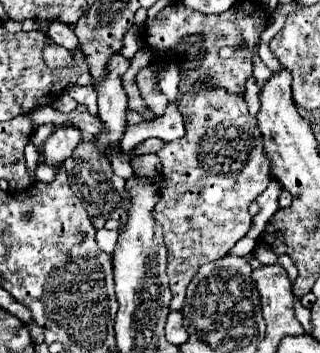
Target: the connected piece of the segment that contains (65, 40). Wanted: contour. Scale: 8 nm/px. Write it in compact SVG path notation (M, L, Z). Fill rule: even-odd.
M50 21L50 27L48 27L48 35L62 47L66 47L68 51L76 51L78 47L78 39L74 35L74 31L64 25L64 23L56 23L56 21Z

